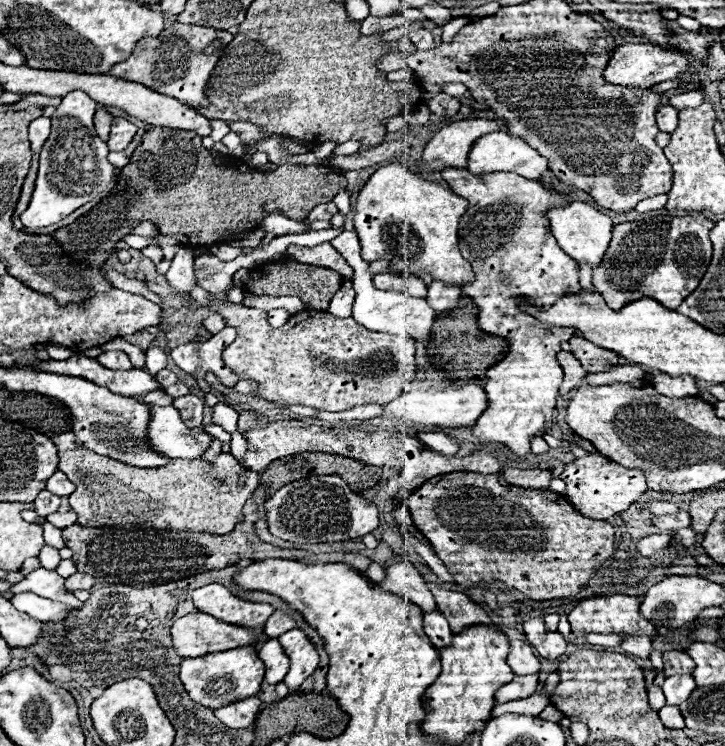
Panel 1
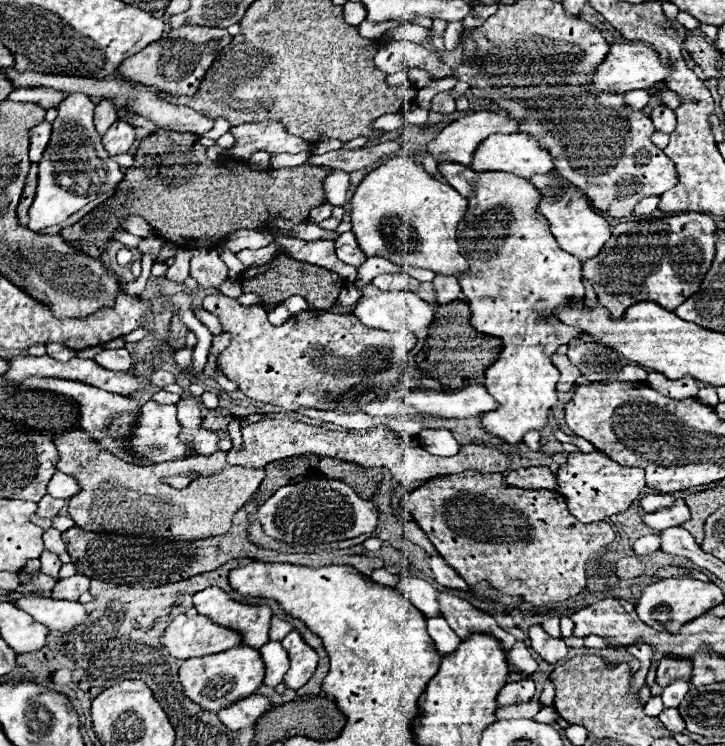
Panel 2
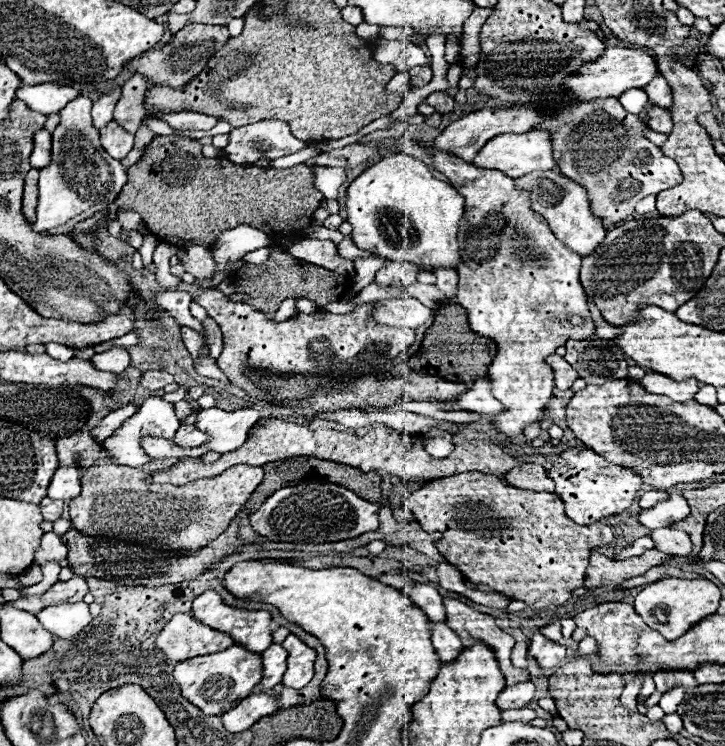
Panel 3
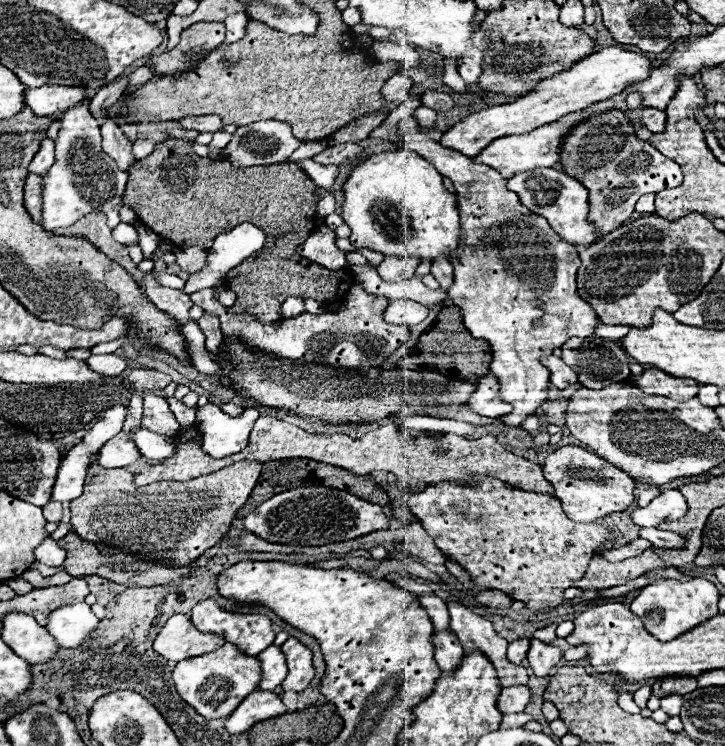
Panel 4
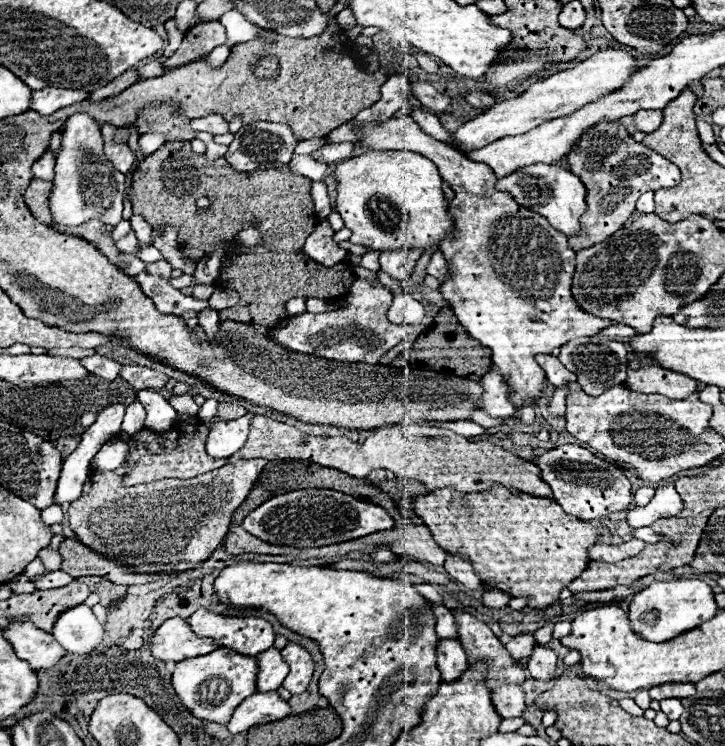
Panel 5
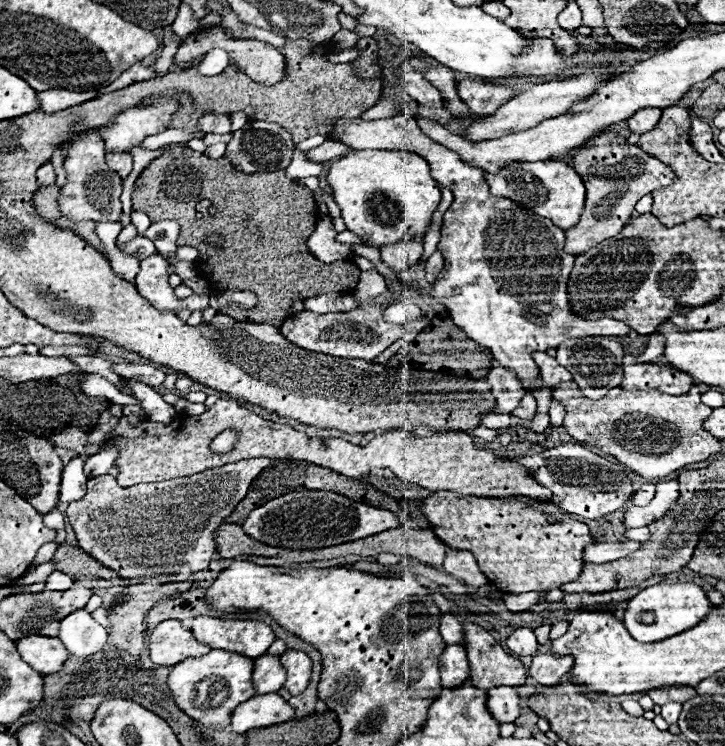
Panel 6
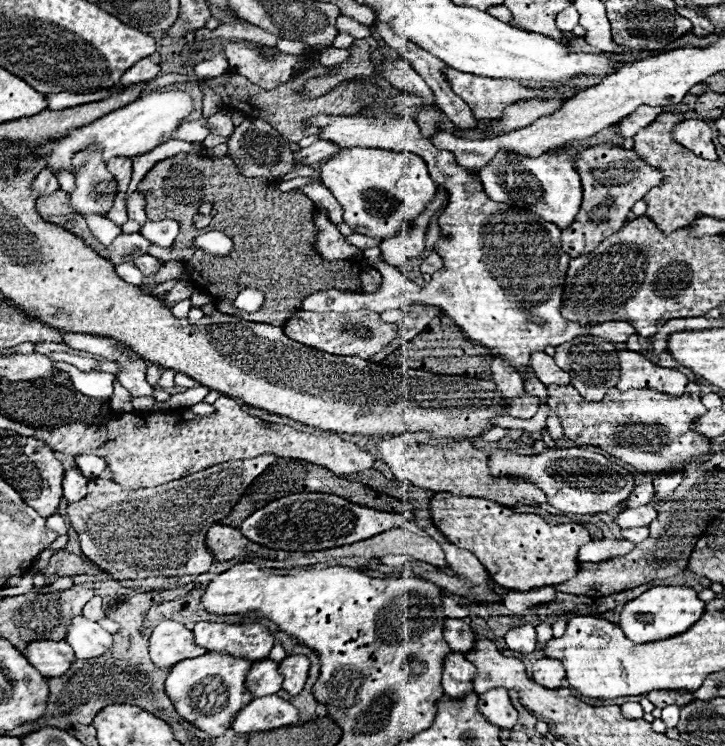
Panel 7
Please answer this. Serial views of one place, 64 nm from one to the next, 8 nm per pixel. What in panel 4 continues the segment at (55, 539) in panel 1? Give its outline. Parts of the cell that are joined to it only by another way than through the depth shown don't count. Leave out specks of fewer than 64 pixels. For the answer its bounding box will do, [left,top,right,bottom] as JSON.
[34,536,66,566]

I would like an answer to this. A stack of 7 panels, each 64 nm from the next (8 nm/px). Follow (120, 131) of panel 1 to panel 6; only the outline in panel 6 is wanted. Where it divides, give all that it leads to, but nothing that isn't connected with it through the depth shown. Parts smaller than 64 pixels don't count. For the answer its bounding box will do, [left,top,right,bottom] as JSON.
[106,152,132,178]

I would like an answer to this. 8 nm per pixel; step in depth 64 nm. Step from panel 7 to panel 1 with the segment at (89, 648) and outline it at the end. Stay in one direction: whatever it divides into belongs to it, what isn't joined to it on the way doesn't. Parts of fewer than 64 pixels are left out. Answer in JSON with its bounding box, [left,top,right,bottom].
[10,592,70,620]

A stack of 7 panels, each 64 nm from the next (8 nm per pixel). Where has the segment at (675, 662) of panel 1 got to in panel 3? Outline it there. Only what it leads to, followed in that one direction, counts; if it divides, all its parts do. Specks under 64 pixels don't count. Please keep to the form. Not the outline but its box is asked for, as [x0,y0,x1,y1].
[654,670,698,694]

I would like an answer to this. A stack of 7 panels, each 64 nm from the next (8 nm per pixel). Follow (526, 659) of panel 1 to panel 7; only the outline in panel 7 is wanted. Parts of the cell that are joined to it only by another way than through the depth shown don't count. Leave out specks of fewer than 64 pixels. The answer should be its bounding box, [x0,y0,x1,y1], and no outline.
[506,624,536,654]

